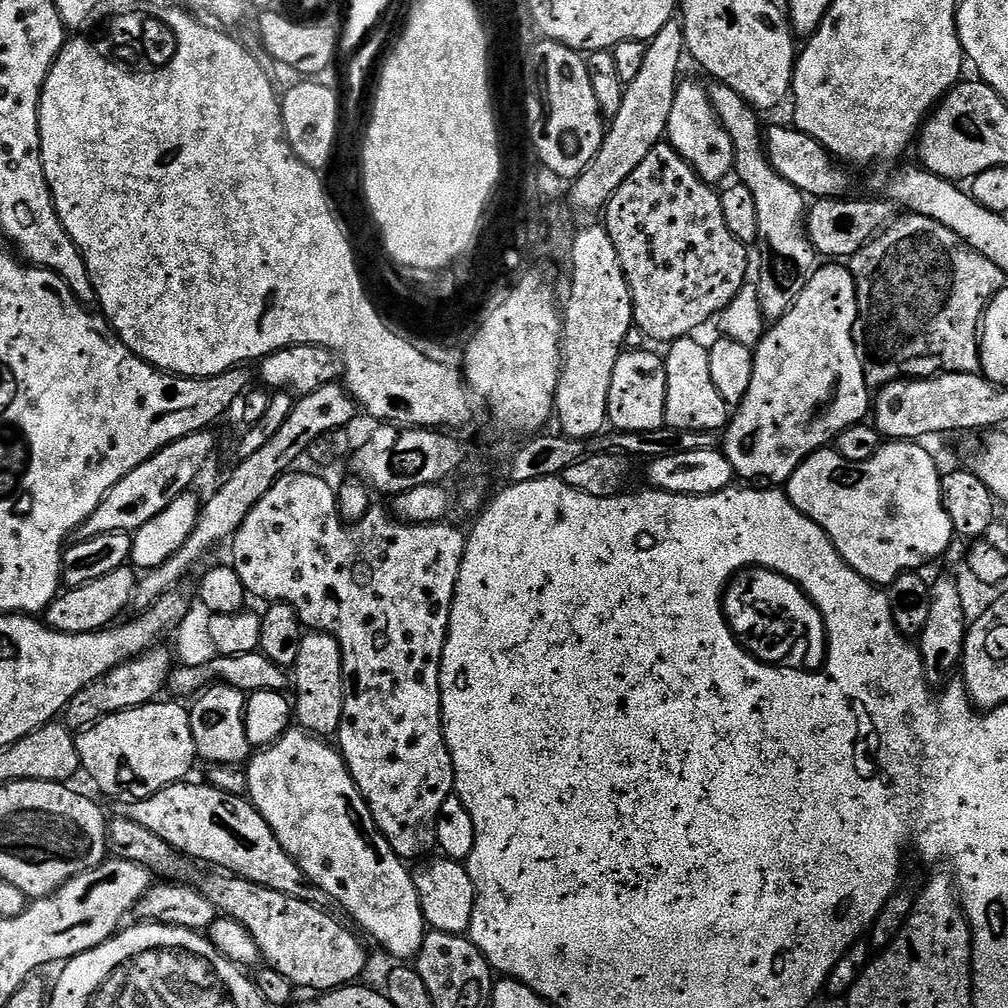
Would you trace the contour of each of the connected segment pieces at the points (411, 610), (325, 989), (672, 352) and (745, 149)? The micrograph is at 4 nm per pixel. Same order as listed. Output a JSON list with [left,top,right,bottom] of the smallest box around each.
[[230,474,466,862],[198,875,368,994],[664,336,730,433],[707,83,818,322]]

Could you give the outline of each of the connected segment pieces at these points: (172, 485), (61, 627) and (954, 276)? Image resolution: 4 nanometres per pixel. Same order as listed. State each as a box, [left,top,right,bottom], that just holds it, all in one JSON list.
[[75,430,216,540],[43,567,137,634],[850,214,1006,390]]

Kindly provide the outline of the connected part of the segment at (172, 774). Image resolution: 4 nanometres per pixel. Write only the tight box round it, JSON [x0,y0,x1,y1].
[76,702,197,801]

